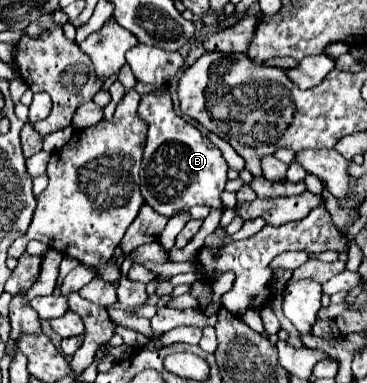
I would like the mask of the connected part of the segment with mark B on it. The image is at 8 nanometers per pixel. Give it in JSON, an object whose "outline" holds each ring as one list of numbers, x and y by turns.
{"outline":[[168,91,162,95,144,95,138,111,140,117,148,121,148,139,140,169,140,191,146,203,166,217,172,217,178,211,188,211,194,205,222,209,220,193,226,185,228,165,220,149,210,143,210,139,202,135,190,121,184,121,184,117,176,115]]}

